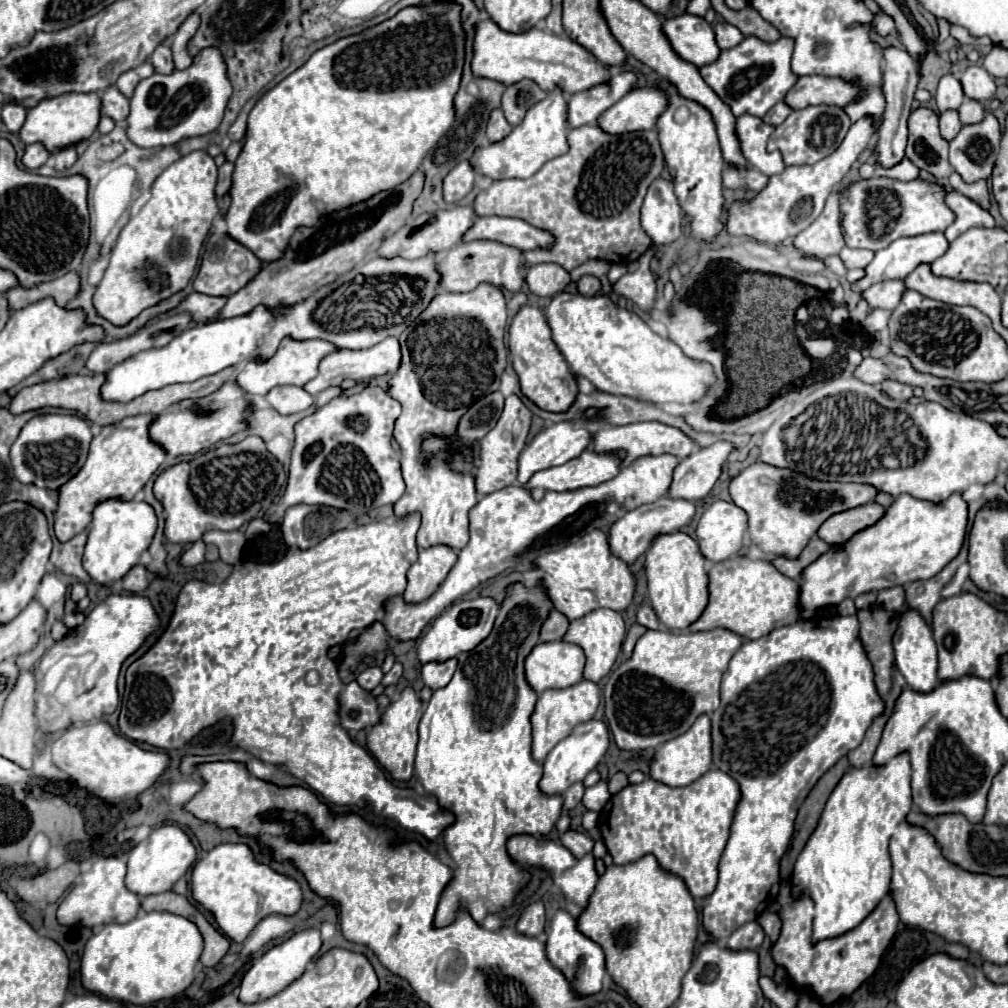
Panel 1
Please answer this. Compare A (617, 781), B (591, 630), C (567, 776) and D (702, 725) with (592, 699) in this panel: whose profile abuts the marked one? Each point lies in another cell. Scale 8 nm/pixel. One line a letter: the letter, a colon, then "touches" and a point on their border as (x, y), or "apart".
A: apart
B: touches (592, 681)
C: touches (565, 737)
D: apart

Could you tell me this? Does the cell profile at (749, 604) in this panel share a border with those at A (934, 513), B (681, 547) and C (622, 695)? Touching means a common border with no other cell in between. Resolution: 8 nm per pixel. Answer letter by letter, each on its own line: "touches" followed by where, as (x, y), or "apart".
A: touches (799, 600)
B: touches (707, 602)
C: touches (718, 627)

